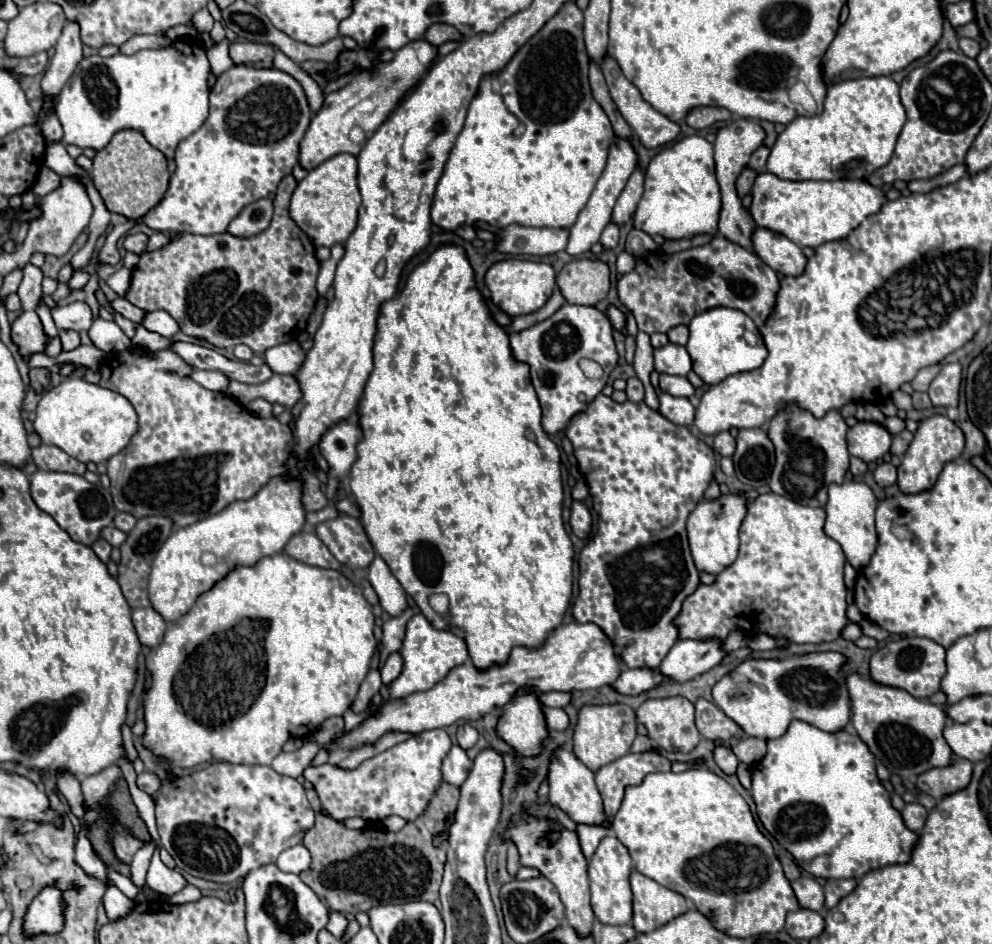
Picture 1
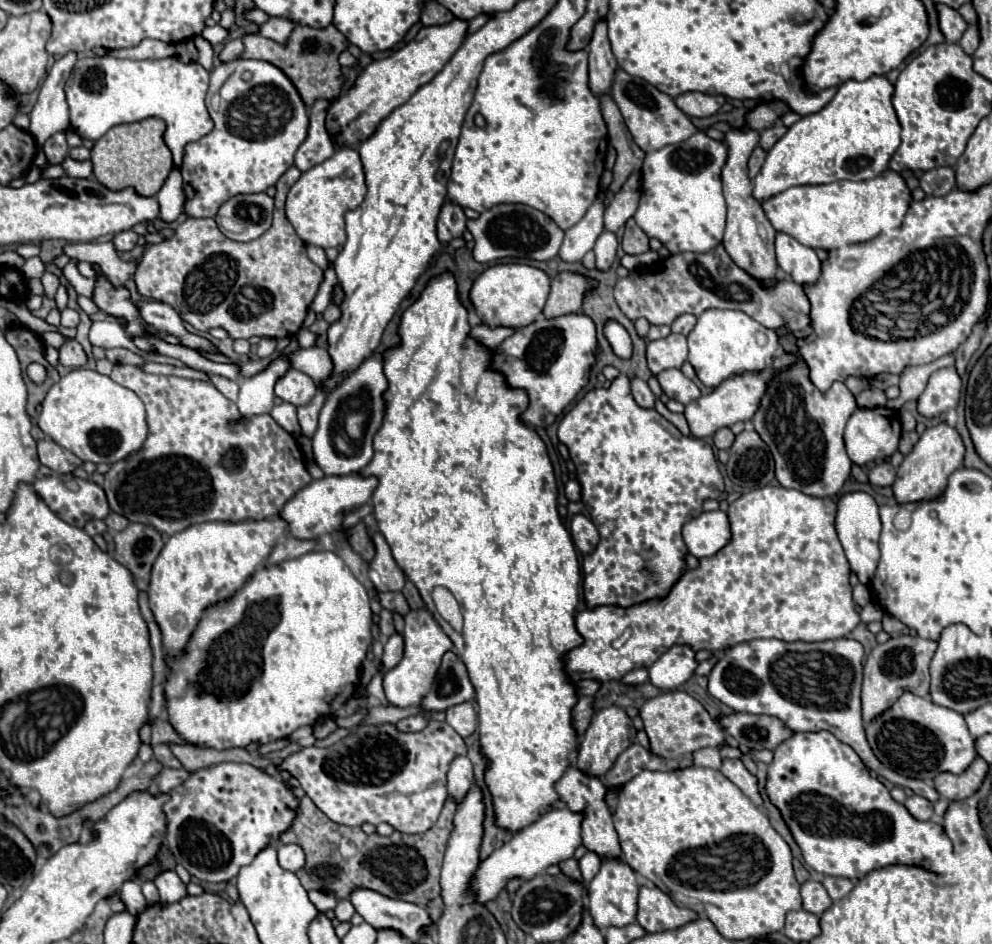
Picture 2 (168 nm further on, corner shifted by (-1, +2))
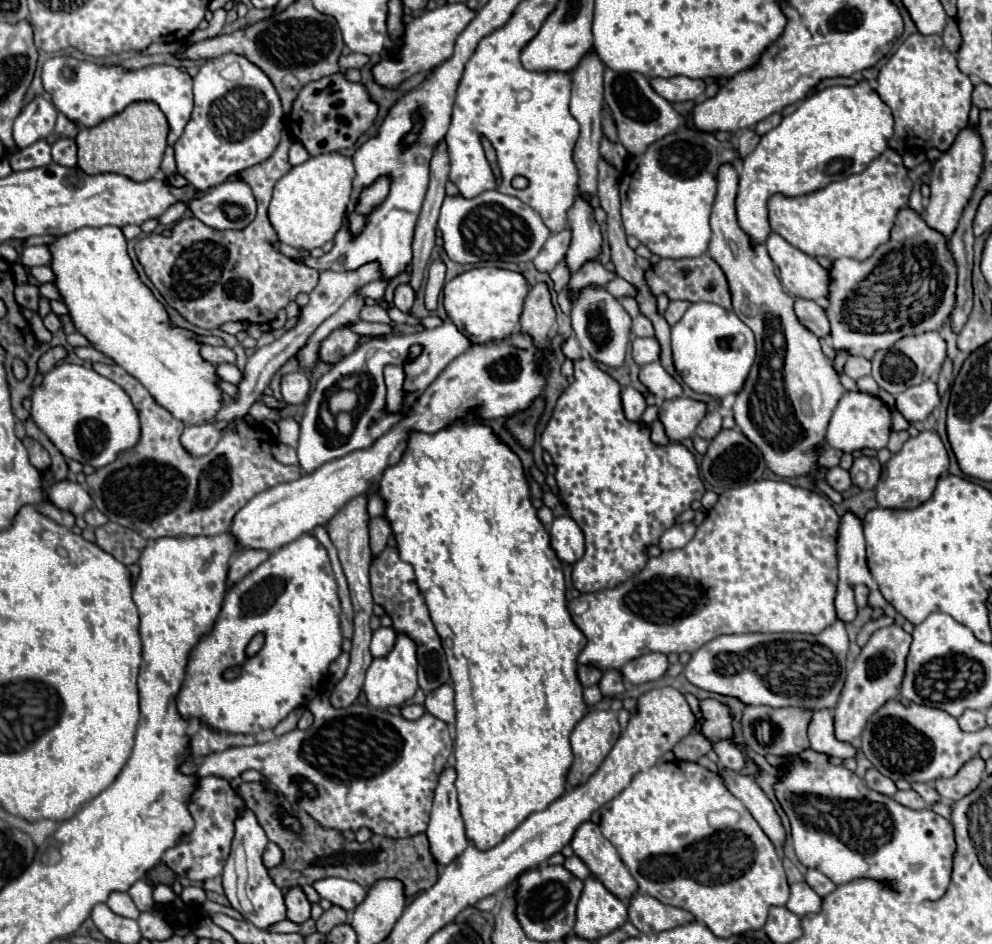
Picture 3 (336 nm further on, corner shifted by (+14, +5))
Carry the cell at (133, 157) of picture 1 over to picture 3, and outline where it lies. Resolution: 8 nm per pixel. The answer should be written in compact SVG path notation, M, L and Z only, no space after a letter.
M134 101L118 115L104 119L94 127L80 127L76 135L78 167L88 175L120 173L136 181L146 181L158 175L160 161L166 149L168 121L160 107L152 101Z

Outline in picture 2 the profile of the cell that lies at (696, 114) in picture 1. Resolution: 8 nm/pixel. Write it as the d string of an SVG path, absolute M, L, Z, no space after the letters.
M691 92L691 94L681 94L675 104L687 114L687 116L695 116L695 118L707 118L713 116L719 110L719 102L715 96L707 96L707 94L699 94L699 92Z

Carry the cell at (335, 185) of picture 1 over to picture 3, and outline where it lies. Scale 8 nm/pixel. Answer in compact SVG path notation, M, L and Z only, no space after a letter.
M324 153L318 157L310 157L302 165L292 167L276 183L268 207L268 217L278 241L302 251L312 251L314 247L322 247L324 243L332 241L346 219L344 215L350 203L352 181L354 165L348 157L340 153Z

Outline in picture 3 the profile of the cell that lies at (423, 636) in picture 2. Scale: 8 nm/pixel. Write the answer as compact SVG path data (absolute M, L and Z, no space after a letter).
M398 635L394 649L386 657L378 657L372 661L372 665L366 671L366 681L364 681L364 693L368 697L368 703L378 709L388 709L388 707L398 707L412 699L412 695L418 689L416 681L416 669L418 669L418 659L416 659L416 645L412 639L406 635Z

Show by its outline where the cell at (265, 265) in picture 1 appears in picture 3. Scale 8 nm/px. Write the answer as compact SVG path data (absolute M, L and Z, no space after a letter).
M284 129L280 145L266 161L238 173L258 201L258 213L244 229L220 231L204 225L196 217L184 217L172 227L168 237L150 233L136 243L138 261L144 265L154 287L162 293L166 303L178 309L190 323L202 329L218 329L228 321L268 323L280 309L294 301L298 293L310 293L316 287L320 277L316 269L280 255L272 247L276 231L266 215L276 181L292 169L288 161L290 145L292 139Z

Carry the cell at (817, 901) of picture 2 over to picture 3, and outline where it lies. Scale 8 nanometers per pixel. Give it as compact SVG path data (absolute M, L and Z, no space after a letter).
M794 883L790 885L790 899L786 907L798 917L804 917L808 913L818 913L822 907L822 899L808 887L808 883Z

